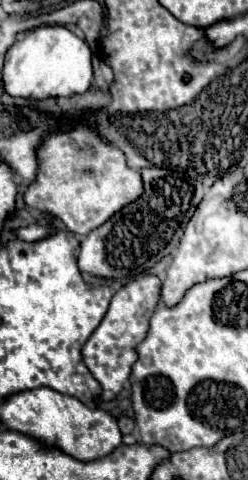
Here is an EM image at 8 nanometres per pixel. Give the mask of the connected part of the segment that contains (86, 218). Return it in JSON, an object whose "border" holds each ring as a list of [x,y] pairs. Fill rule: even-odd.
{"border":[[[75,126],[69,132],[55,132],[45,138],[39,152],[37,180],[25,192],[25,204],[61,220],[73,234],[85,236],[109,220],[117,210],[137,200],[143,192],[141,174],[125,164],[125,154],[105,144],[91,128]]]}

